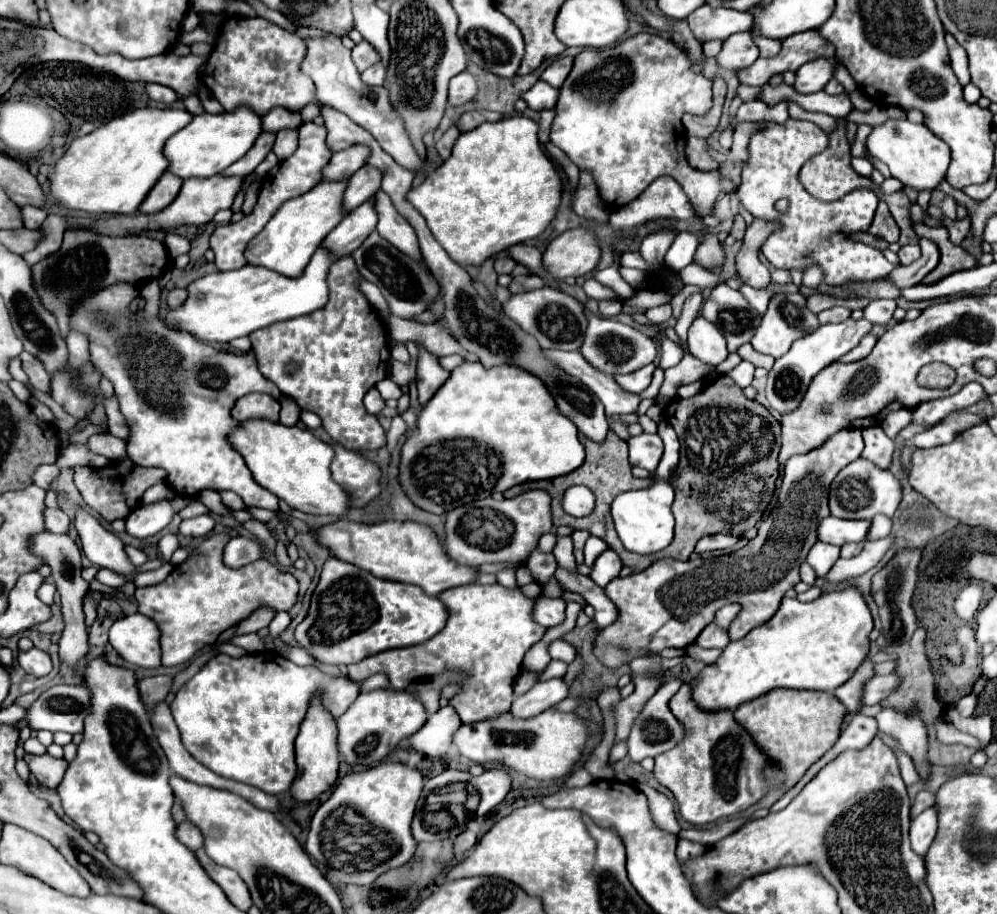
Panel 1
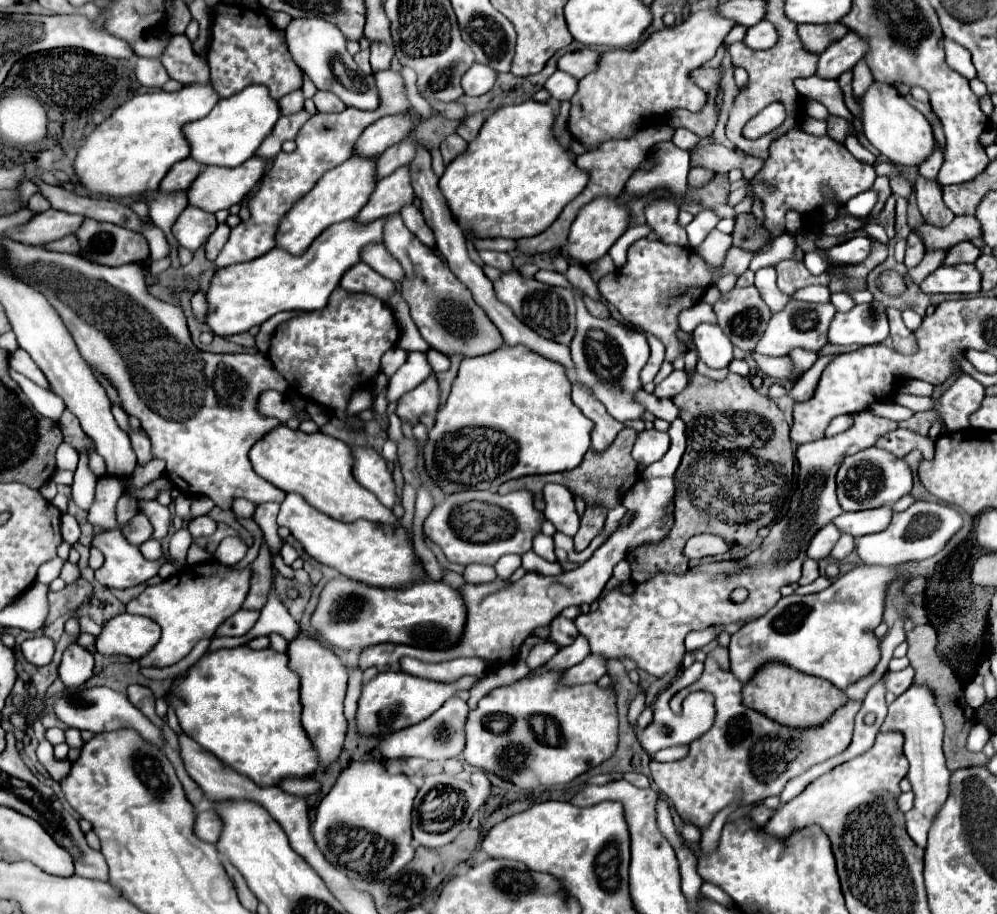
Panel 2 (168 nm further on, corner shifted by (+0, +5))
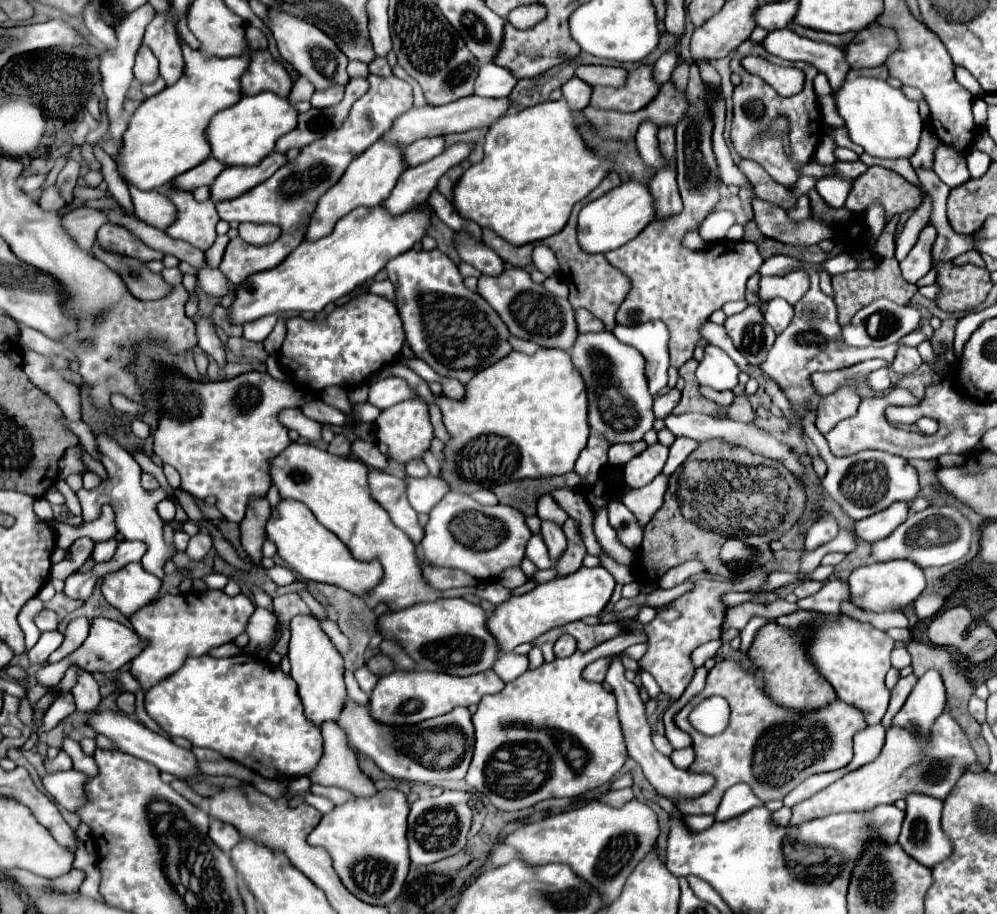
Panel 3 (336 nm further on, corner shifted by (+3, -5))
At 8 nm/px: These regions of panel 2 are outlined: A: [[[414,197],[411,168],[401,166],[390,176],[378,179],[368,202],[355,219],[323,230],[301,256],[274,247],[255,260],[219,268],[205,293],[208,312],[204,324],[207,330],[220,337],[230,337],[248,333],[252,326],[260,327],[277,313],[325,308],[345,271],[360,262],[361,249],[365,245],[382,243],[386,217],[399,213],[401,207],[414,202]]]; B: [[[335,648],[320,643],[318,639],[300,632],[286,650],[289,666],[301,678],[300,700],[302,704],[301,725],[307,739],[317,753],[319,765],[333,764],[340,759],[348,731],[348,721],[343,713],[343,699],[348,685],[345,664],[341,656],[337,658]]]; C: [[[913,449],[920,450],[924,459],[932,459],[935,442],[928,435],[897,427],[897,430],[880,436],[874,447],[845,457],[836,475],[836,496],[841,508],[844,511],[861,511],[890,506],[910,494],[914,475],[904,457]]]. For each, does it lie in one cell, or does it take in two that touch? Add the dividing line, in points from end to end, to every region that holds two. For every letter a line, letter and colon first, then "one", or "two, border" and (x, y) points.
A: two, border (385, 217), (375, 218), (369, 222), (355, 220)
B: one
C: two, border (874, 447), (888, 450), (897, 457), (903, 458)

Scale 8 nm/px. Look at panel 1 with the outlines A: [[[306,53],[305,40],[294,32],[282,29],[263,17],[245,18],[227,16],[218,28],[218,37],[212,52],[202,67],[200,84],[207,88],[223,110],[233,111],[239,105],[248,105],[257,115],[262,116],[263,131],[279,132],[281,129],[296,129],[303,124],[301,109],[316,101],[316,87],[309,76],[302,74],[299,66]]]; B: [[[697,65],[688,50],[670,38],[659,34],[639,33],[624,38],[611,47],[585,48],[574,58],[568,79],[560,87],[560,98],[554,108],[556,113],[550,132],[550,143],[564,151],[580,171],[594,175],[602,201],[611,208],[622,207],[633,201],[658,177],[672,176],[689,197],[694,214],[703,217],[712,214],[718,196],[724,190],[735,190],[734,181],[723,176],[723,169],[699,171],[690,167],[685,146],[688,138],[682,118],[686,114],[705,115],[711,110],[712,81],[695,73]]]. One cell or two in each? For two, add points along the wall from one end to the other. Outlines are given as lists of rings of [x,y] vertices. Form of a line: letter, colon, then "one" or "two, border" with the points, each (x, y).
A: two, border (299, 111), (284, 106), (273, 106), (262, 116)
B: one

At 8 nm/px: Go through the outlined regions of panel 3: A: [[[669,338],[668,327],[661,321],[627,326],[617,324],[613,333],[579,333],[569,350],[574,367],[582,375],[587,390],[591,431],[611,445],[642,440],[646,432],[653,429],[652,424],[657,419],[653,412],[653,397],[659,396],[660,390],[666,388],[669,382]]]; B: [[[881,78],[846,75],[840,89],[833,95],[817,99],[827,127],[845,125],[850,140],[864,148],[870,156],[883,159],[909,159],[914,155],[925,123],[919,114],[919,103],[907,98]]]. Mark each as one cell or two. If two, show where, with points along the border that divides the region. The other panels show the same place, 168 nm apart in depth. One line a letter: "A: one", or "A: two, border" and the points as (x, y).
A: two, border (613, 332), (615, 337), (631, 345), (642, 356), (647, 389), (653, 396)
B: two, border (833, 95), (834, 107), (843, 124)

